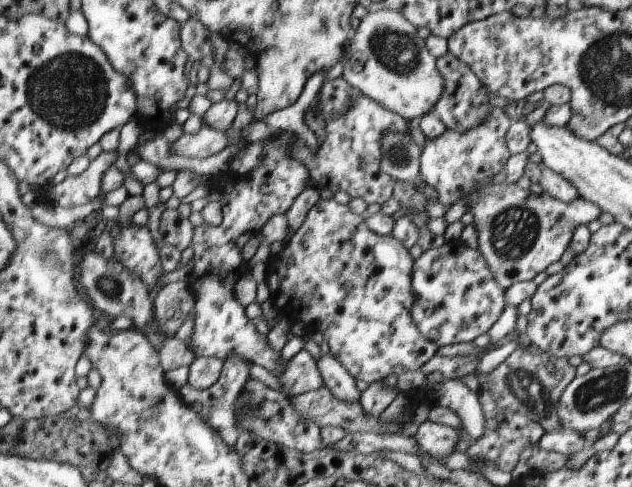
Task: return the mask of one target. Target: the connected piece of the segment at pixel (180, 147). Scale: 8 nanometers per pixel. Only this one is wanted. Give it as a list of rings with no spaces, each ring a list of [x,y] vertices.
[[[203,124],[194,135],[182,134],[177,141],[170,144],[172,154],[179,158],[207,158],[221,152],[227,146],[226,135]]]

